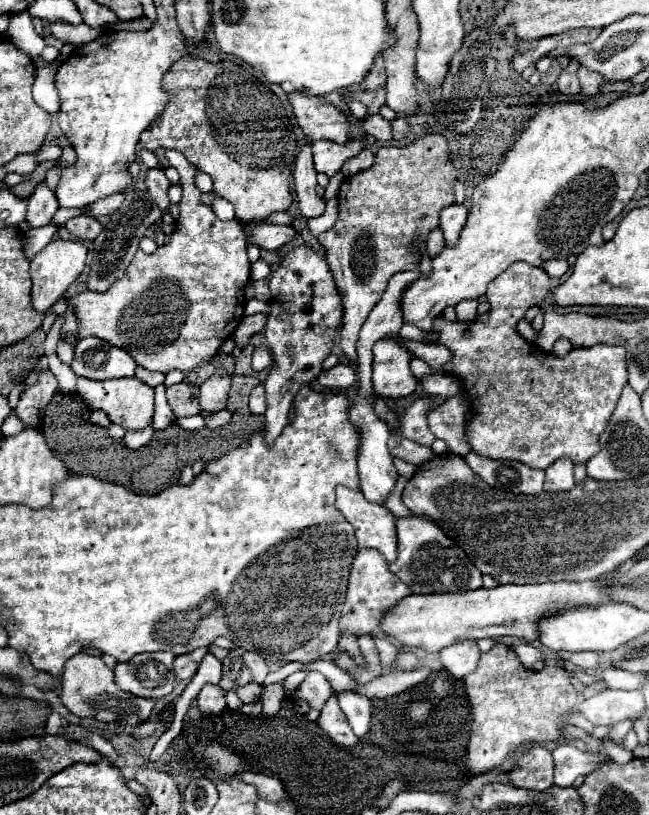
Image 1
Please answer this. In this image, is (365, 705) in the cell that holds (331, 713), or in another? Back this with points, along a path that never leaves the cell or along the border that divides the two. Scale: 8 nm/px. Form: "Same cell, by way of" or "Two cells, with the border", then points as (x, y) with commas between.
Two cells, with the border (333, 695), (337, 696), (340, 708), (343, 714), (345, 715), (345, 718), (347, 719), (349, 726), (351, 726), (353, 732), (358, 737), (361, 738)

